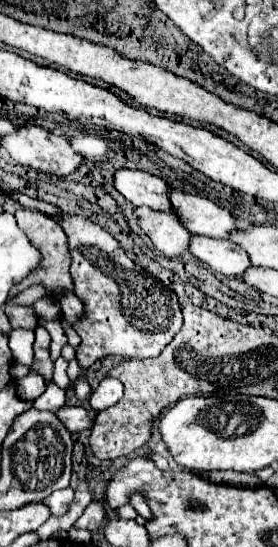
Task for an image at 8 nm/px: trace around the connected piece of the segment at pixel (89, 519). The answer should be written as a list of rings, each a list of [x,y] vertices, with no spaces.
[[[93,501],[93,503],[85,509],[85,513],[77,519],[75,527],[95,531],[95,529],[99,529],[99,527],[103,525],[103,521],[105,521],[105,507],[103,507],[103,503]]]

